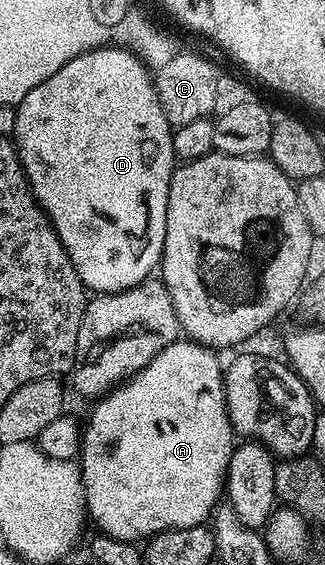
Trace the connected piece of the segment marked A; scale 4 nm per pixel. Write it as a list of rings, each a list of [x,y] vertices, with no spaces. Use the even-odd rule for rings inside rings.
[[[179,338],[171,346],[167,346],[143,370],[129,377],[115,388],[110,388],[104,396],[96,401],[97,404],[89,412],[89,421],[84,421],[81,433],[81,450],[79,453],[79,467],[81,481],[85,487],[85,510],[90,521],[98,524],[104,535],[116,540],[130,542],[140,541],[140,536],[150,538],[159,532],[169,531],[172,528],[195,527],[204,525],[212,517],[218,507],[217,499],[226,491],[226,476],[228,463],[231,462],[235,447],[235,433],[233,423],[229,420],[227,406],[225,405],[225,378],[223,364],[217,361],[218,353],[204,344],[197,344],[188,338]]]

